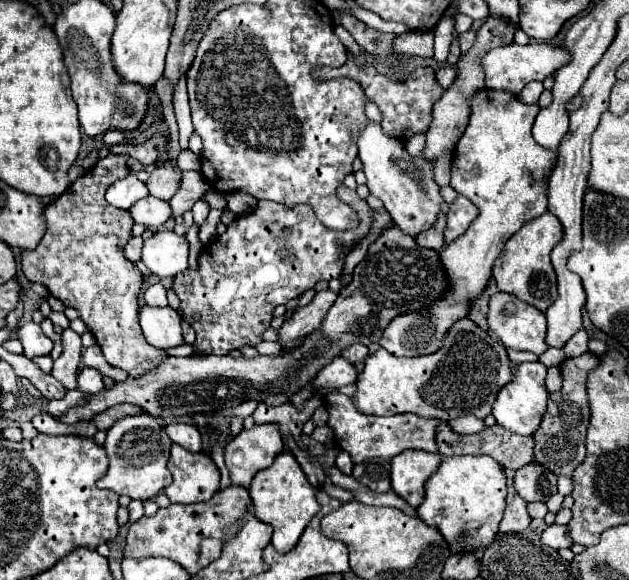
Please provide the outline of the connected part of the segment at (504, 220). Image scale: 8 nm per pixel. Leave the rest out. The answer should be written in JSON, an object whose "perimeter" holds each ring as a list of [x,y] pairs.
{"perimeter":[[[482,89],[474,95],[470,123],[456,145],[450,185],[460,195],[472,199],[480,209],[480,215],[462,237],[440,251],[442,267],[446,267],[446,275],[450,275],[450,295],[438,299],[434,307],[426,307],[426,311],[396,315],[382,333],[378,343],[392,355],[418,357],[438,351],[446,331],[458,319],[468,317],[472,301],[484,293],[492,277],[492,265],[502,253],[504,243],[526,221],[548,211],[548,179],[542,179],[542,175],[550,177],[556,165],[556,155],[550,155],[546,147],[538,147],[532,137],[532,125],[538,111],[538,105],[520,103],[518,97],[506,91]]]}

